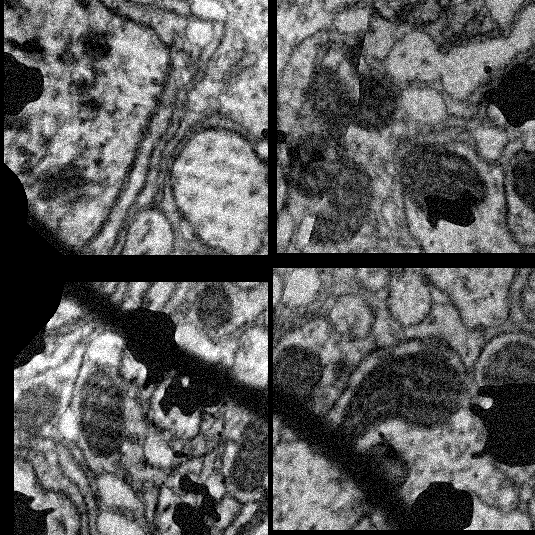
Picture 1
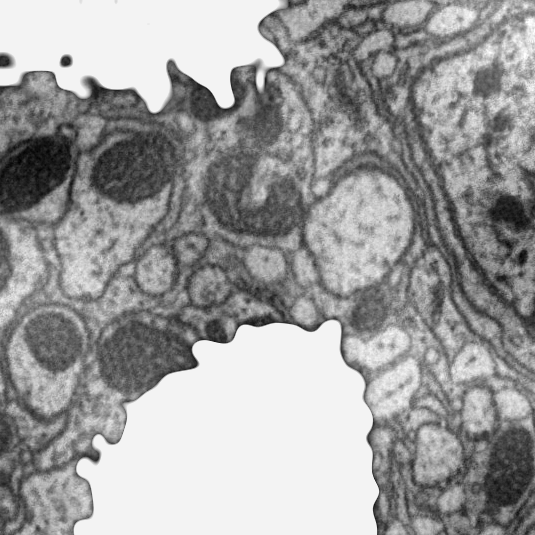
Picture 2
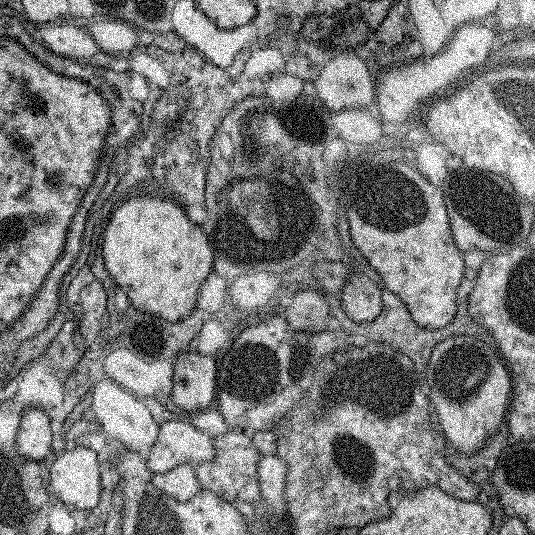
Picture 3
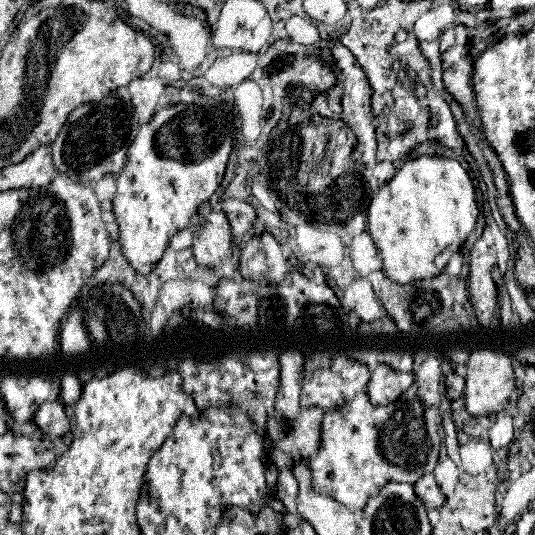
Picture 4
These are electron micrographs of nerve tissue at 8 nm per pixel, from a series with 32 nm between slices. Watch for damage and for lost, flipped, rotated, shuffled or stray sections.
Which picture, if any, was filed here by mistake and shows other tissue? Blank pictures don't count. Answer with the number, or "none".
none

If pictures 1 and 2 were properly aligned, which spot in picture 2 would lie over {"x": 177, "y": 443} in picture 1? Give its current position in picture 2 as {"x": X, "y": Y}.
{"x": 434, "y": 489}

